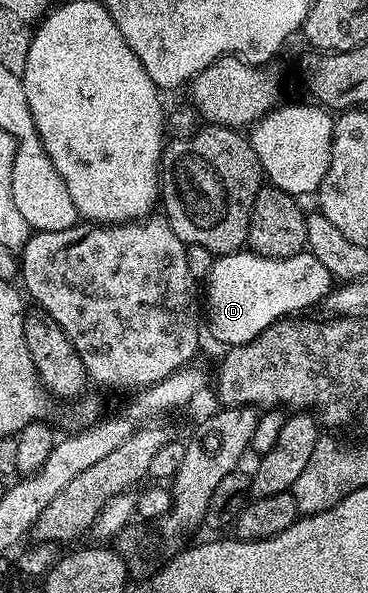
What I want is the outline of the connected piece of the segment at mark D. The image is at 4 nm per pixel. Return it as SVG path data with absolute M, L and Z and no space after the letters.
M243 249L238 253L232 253L230 255L220 255L216 258L215 264L211 267L211 272L207 275L205 280L205 323L211 326L211 335L219 343L224 343L224 348L230 349L232 347L240 347L243 343L253 341L259 336L262 331L269 329L273 324L280 322L288 317L294 316L294 311L303 311L306 307L322 304L323 299L327 295L327 292L331 290L333 286L333 277L329 273L329 269L325 269L325 265L321 265L321 261L317 261L317 257L310 253L300 253L293 257L285 257L284 259L270 259L264 255L256 255L250 250Z

